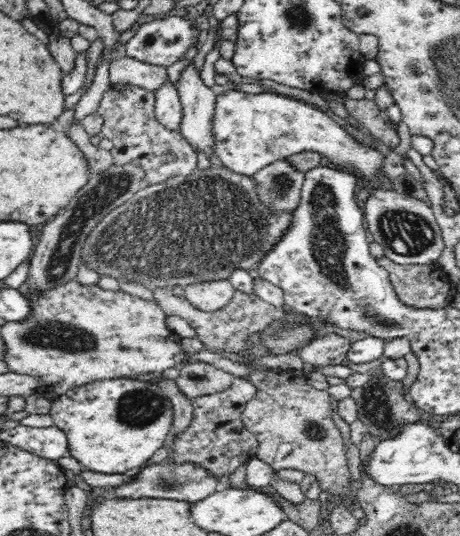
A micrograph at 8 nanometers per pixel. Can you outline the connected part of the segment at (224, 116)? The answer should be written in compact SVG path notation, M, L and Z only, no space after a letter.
M227 91L216 97L212 128L216 138L216 156L226 168L238 175L251 176L270 163L313 151L334 165L352 169L360 180L378 181L378 177L388 180L383 169L384 151L372 144L358 142L356 134L349 128L342 128L320 108L302 100L265 91L259 94Z

